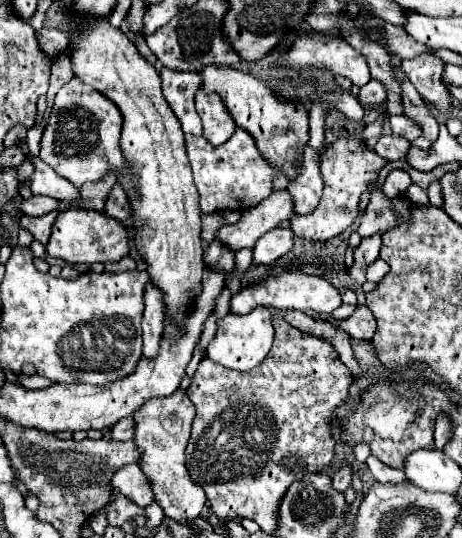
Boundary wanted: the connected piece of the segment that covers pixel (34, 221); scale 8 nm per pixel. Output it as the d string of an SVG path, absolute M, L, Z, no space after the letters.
M54 209L48 215L42 215L42 217L26 217L26 215L22 215L18 223L20 223L22 229L28 229L34 235L36 241L40 241L42 245L46 245L56 217L58 217L58 211Z

